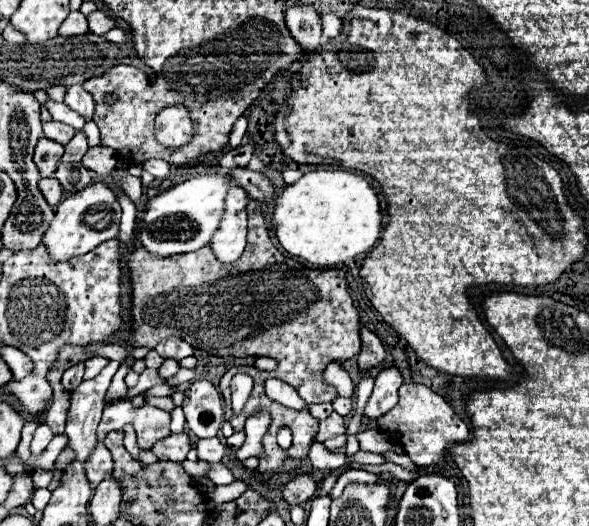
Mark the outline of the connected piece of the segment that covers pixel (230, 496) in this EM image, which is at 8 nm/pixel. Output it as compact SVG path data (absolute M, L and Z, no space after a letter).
M235 480L227 486L217 486L212 495L208 495L207 499L211 507L215 507L224 502L236 500L247 490L247 484L243 480Z

